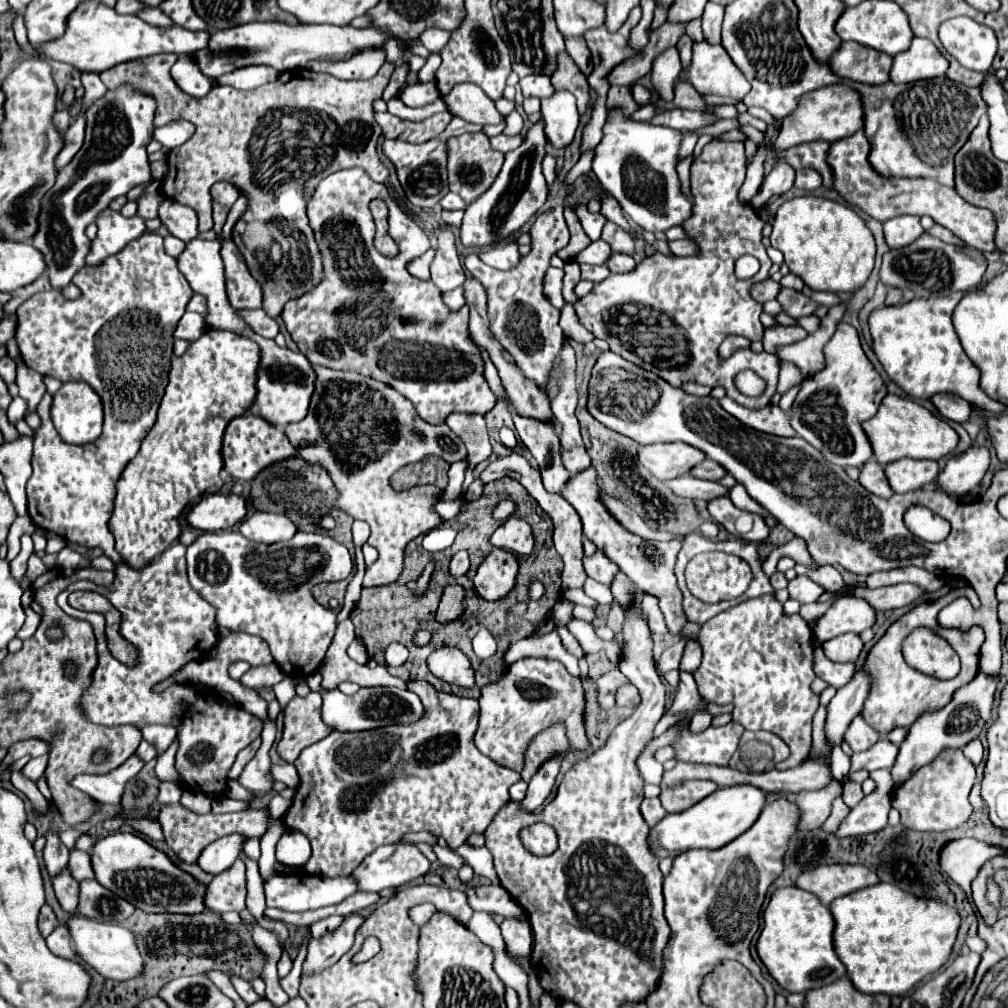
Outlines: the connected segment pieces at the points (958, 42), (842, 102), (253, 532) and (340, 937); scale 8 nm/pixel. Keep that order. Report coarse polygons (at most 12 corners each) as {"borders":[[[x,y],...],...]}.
{"borders":[[[965,16],[945,20],[939,40],[969,70],[989,70],[993,30]],[[843,84],[807,92],[775,146],[835,142],[863,128],[861,96]],[[255,512],[239,532],[253,542],[283,542],[297,528],[283,514]],[[347,914],[333,932],[311,938],[303,972],[319,972],[351,950],[365,918]]]}

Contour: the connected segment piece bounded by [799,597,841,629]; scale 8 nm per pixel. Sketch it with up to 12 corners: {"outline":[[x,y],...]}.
{"outline":[[835,600],[801,606],[799,614],[814,629],[814,621],[830,608]]}

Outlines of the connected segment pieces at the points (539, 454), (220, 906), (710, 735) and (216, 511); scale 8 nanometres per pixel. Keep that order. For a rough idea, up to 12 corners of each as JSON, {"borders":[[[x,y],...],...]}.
{"borders":[[[523,418],[513,422],[539,462],[545,488],[561,494],[571,474],[561,464],[555,424]],[[245,862],[211,880],[205,906],[245,910]],[[737,722],[693,734],[679,728],[675,760],[725,766],[743,732]],[[207,494],[189,512],[197,530],[225,530],[247,514],[235,494]]]}

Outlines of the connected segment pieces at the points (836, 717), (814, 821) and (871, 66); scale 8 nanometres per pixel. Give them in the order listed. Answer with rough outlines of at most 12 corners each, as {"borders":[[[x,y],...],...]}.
{"borders":[[[857,670],[827,704],[829,750],[843,742],[845,728],[859,714],[869,680]],[[841,784],[825,790],[787,794],[801,808],[799,828],[819,828]],[[841,42],[829,58],[841,78],[889,80],[893,58],[857,42]]]}

